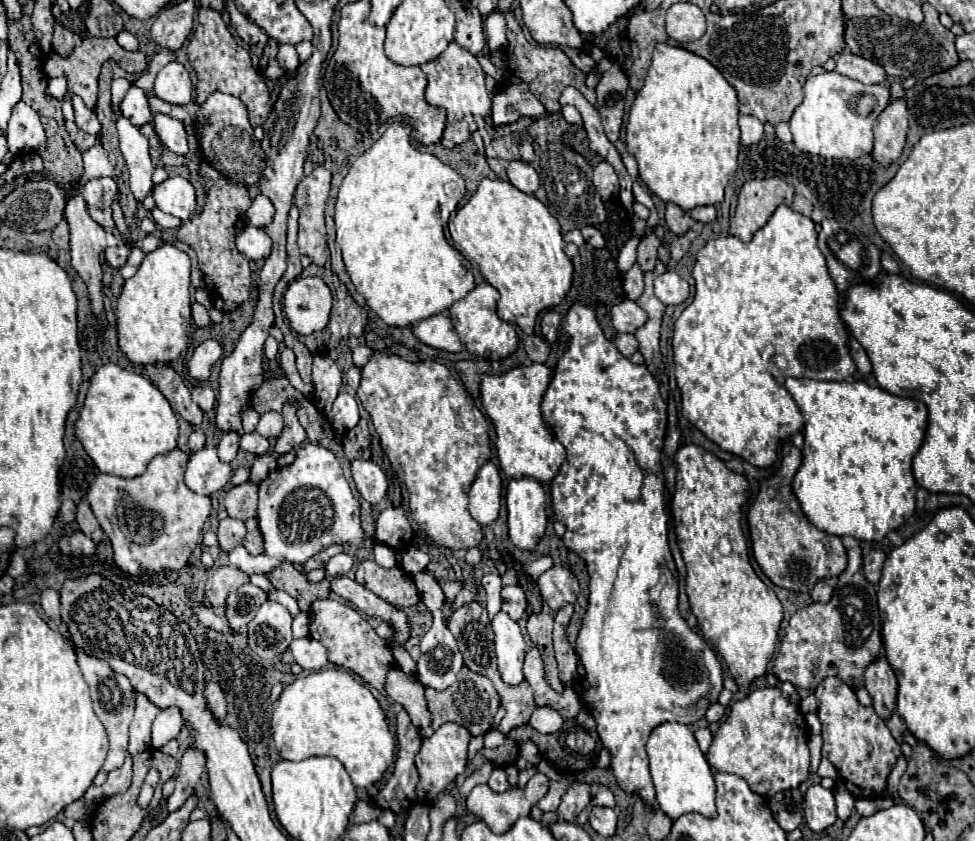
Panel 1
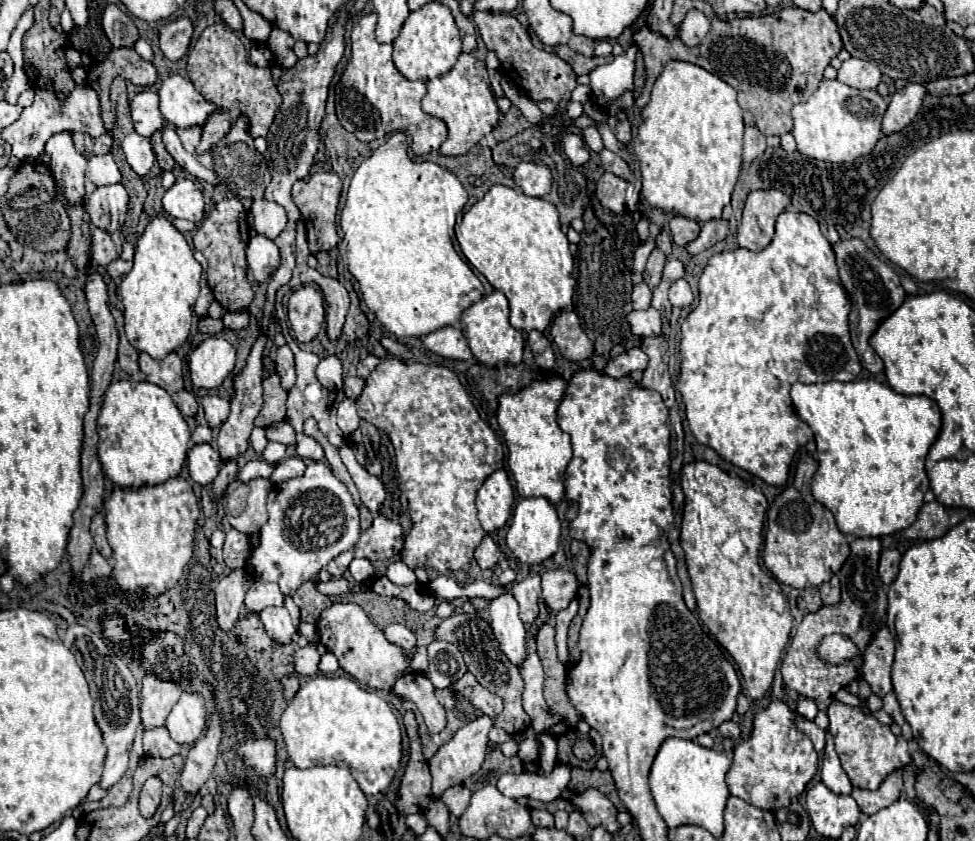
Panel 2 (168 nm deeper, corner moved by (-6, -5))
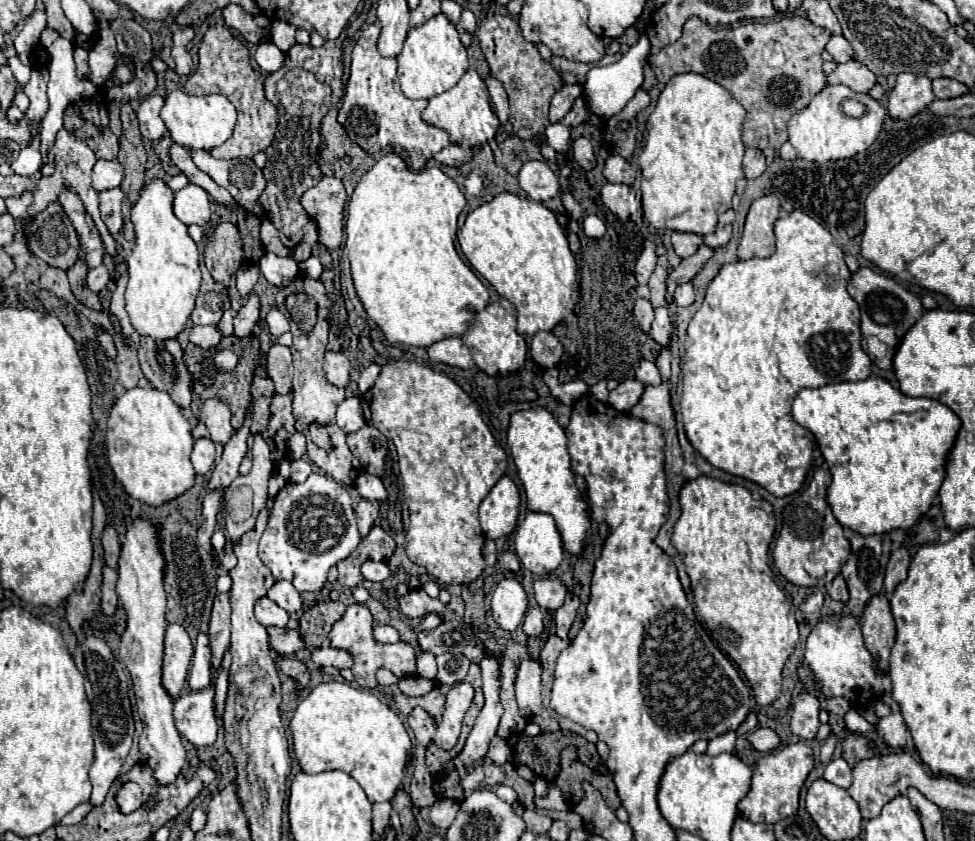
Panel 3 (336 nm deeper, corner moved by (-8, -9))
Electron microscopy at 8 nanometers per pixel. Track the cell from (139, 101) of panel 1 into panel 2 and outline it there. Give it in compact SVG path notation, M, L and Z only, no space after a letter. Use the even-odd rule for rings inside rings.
M141 91L131 99L131 115L135 131L143 137L151 137L163 129L163 117L159 115L159 97L153 91Z

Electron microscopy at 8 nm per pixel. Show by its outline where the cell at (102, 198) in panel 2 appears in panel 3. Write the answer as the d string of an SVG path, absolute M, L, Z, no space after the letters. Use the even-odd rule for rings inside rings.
M109 189L99 193L99 209L101 209L101 219L107 225L111 235L117 235L123 227L123 213L121 213L121 203L123 203L123 191Z

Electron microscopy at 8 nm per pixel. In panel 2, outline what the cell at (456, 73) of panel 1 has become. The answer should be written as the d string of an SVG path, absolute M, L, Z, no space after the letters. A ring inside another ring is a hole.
M461 53L459 61L449 73L427 83L427 95L421 99L421 107L425 113L445 121L449 135L447 141L439 147L439 153L447 157L465 155L475 143L479 143L483 135L492 131L499 120L499 109L491 91L487 69L469 53Z

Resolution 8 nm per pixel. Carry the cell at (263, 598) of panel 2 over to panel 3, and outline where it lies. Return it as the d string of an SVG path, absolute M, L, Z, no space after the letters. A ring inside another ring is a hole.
M275 581L275 585L269 589L269 599L273 599L281 609L287 613L297 613L303 609L301 597L295 591L295 587L289 581Z

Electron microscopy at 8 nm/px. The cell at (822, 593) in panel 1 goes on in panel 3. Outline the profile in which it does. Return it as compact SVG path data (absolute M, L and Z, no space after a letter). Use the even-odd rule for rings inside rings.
M837 575L837 577L833 579L833 583L831 583L831 587L827 589L827 593L829 593L829 597L835 599L835 601L843 601L843 603L845 603L845 601L849 599L847 585L845 585L845 581L843 581L841 575Z

